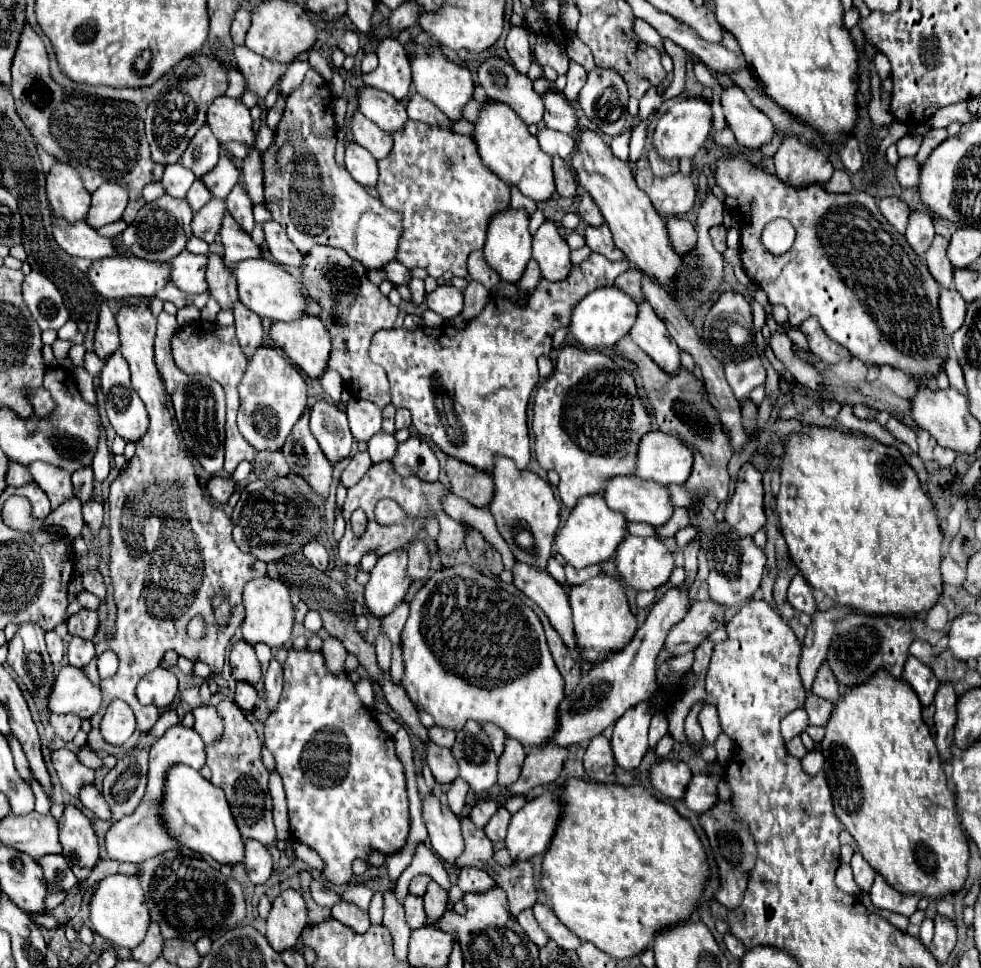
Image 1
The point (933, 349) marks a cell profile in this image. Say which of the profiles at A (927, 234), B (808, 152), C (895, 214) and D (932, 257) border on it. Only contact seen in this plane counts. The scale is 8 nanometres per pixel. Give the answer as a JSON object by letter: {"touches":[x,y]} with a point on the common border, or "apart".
{"A":{"touches":[912,247]},"B":{"touches":[797,186]},"C":{"touches":[887,219]},"D":{"touches":[931,273]}}

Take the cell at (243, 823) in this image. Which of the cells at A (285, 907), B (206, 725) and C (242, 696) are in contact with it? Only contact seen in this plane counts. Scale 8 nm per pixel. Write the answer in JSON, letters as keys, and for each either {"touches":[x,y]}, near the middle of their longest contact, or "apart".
{"A":"apart","B":{"touches":[222,728]},"C":{"touches":[239,706]}}

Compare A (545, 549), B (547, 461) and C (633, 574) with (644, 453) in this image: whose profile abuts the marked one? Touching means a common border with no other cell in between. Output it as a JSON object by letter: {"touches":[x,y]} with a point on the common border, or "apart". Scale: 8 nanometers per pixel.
{"A":"apart","B":{"touches":[636,449]},"C":"apart"}

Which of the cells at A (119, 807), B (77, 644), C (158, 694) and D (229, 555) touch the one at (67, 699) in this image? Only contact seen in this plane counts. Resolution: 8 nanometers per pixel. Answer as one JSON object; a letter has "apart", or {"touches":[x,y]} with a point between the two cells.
{"A":"apart","B":{"touches":[73,665]},"C":"apart","D":{"touches":[99,690]}}

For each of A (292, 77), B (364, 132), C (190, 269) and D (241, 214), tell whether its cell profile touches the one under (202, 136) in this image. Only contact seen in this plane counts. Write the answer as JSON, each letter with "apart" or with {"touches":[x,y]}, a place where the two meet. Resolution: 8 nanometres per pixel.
{"A":"apart","B":"apart","C":"apart","D":"apart"}

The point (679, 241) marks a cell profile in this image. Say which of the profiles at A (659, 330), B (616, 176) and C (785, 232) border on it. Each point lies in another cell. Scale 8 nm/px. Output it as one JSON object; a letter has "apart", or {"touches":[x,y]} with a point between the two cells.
{"A":"apart","B":{"touches":[669,239]},"C":"apart"}

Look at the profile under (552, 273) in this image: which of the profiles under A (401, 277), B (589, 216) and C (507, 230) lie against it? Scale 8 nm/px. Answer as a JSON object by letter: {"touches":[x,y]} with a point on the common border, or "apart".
{"A":"apart","B":"apart","C":{"touches":[530,247]}}

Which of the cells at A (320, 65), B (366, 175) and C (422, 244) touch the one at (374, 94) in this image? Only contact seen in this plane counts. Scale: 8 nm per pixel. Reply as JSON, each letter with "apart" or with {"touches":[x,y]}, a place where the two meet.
{"A":"apart","B":"apart","C":{"touches":[401,126]}}

